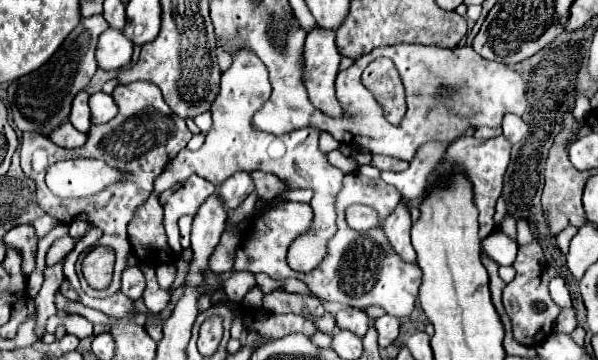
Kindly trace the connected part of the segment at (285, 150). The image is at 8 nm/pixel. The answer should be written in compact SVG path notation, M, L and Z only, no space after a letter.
M237 47L231 51L233 63L221 75L221 91L211 105L213 115L213 129L207 133L205 143L199 151L183 149L175 161L171 161L171 169L163 173L163 177L155 179L155 193L161 195L165 189L171 189L175 183L183 183L189 175L197 173L205 177L215 187L219 187L227 177L233 177L239 171L265 171L277 175L289 189L313 189L315 195L311 199L313 209L313 223L311 229L299 235L291 247L287 261L289 266L298 272L307 273L325 259L327 239L331 239L337 231L335 225L335 193L339 193L343 185L343 175L337 167L333 167L327 155L319 149L319 135L321 131L313 125L295 129L285 135L269 135L269 133L255 133L251 129L253 113L267 101L269 97L269 77L263 61L251 51Z

